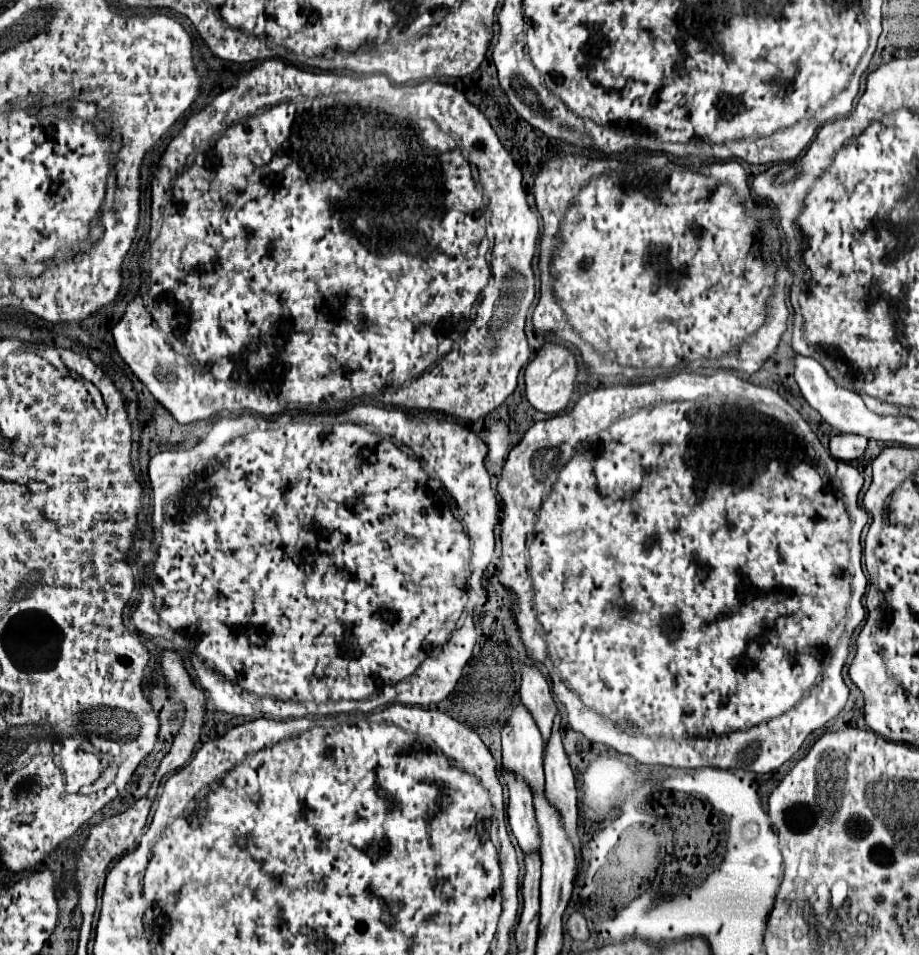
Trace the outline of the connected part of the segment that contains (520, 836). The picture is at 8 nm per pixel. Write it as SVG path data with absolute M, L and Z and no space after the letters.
M501 769L501 775L505 777L509 785L509 825L511 831L525 853L539 853L541 847L541 831L537 831L537 819L533 811L533 797L529 789L523 785L519 775L513 775L511 771Z

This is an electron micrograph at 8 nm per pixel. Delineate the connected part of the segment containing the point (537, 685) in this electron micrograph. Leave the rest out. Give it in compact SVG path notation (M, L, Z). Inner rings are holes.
M535 665L521 667L521 675L523 675L521 691L519 691L521 703L533 715L533 719L543 735L543 743L545 743L545 739L549 739L549 735L551 735L553 719L557 715L557 707L555 707L551 689Z

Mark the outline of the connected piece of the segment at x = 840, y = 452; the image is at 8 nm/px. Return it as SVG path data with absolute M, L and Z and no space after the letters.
M835 435L831 437L831 443L829 443L831 455L845 463L861 457L865 449L867 449L867 439L861 435Z

